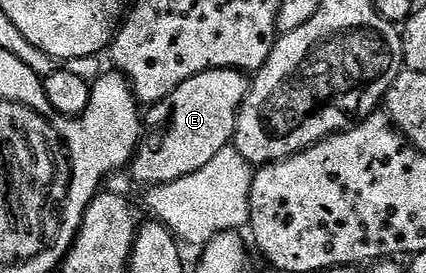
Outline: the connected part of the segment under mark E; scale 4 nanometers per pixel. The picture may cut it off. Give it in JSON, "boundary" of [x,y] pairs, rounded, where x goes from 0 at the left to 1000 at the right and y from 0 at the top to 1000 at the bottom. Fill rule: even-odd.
{"boundary":[[[509,249],[441,286],[394,359],[387,385],[399,429],[371,527],[326,524],[310,619],[324,674],[394,674],[484,608],[516,549],[545,527],[559,407],[587,337],[589,282],[556,249]]]}

